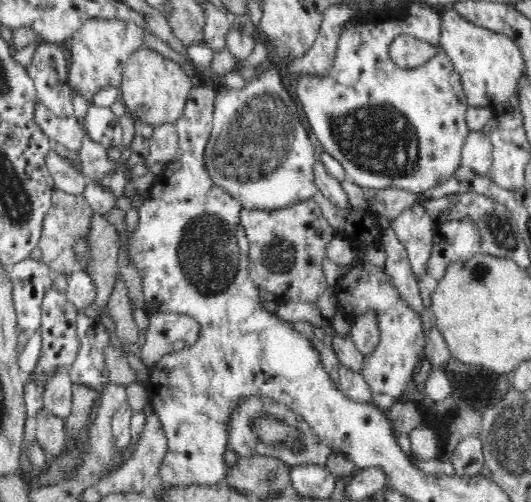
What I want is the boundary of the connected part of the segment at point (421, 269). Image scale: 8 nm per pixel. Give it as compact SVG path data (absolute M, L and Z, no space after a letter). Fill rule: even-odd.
M419 202L405 209L391 224L398 240L407 250L413 274L416 279L423 280L433 247L435 223Z

